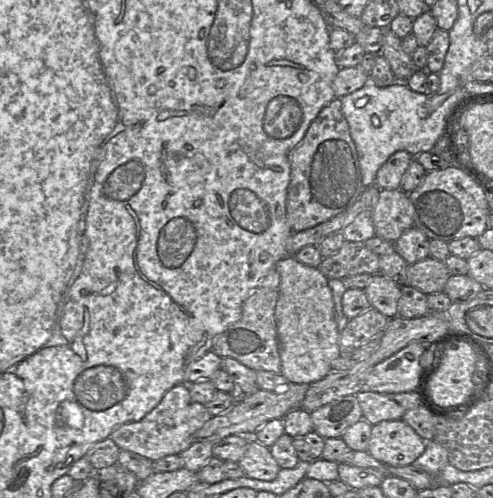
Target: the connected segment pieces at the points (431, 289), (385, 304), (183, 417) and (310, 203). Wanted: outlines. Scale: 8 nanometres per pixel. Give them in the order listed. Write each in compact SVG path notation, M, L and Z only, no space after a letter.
M430 256L407 268L407 285L425 295L443 292L449 277L445 263Z
M375 274L366 286L365 293L372 308L388 319L398 316L401 287L394 281L382 274Z
M181 383L179 385L176 385L174 387L172 387L170 390L168 390L163 398L161 399L161 401L159 402L159 404L152 410L150 411L144 418L142 418L139 421L136 422L131 422L131 423L127 423L124 424L120 427L118 427L117 429L115 429L109 436L109 438L111 438L115 444L118 446L119 449L121 450L127 450L136 454L139 454L153 462L158 461L166 456L169 455L180 455L183 451L187 450L194 442L195 442L195 433L201 429L203 427L203 425L209 421L209 419L212 418L212 416L210 415L210 413L207 411L206 407L200 403L197 403L195 401L192 400L190 393L187 389L187 384L193 384L193 383Z
M334 98L310 124L304 138L290 152L290 183L286 212L293 232L317 226L346 211L365 189L358 155L340 98Z

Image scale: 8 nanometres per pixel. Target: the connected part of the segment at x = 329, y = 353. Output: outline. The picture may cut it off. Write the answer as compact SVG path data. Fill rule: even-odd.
M294 256L279 260L275 270L280 275L276 326L281 374L288 383L310 385L326 377L331 363L342 355L329 279L318 267L302 264Z

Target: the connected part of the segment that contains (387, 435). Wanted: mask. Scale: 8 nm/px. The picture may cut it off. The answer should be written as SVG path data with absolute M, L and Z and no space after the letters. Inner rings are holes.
M402 419L389 420L372 426L367 452L387 466L403 467L411 465L425 446L426 441Z

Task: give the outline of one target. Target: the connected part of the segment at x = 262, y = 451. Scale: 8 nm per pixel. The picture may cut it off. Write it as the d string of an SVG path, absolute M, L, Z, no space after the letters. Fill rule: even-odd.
M249 438L246 451L238 463L245 476L262 481L274 480L281 469L270 449L254 438Z

